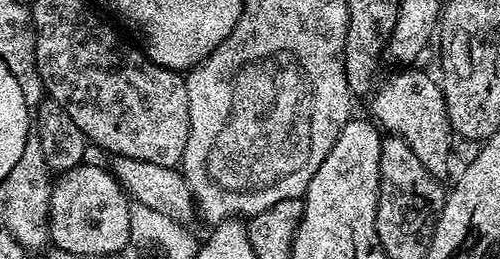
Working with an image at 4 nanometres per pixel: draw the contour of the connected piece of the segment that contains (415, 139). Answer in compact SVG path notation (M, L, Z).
M407 66L402 70L395 70L388 80L381 81L379 89L371 96L370 115L384 133L399 136L409 142L409 150L417 154L421 166L425 166L431 176L443 178L451 168L451 119L440 81L431 80L429 73L418 72L417 69L415 66Z

